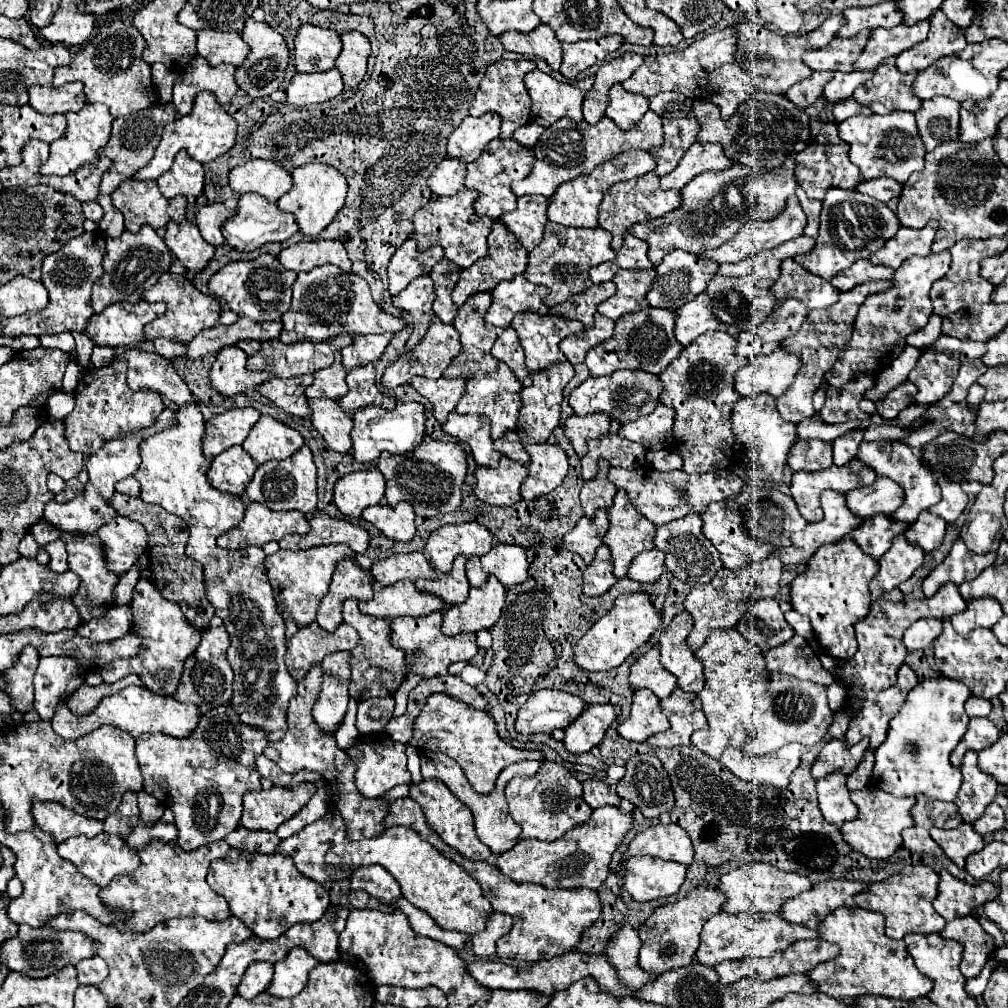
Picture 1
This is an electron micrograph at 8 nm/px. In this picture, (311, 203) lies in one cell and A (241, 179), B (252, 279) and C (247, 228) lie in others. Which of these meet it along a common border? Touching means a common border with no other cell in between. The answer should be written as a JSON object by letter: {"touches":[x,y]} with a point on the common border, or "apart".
{"A":{"touches":[289,190]},"B":"apart","C":{"touches":[289,213]}}

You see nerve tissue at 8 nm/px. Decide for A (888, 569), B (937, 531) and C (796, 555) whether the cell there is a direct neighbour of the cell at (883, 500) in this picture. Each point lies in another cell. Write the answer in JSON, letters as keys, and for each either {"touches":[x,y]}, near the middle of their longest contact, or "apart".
{"A":"apart","B":"apart","C":{"touches":[852,510]}}

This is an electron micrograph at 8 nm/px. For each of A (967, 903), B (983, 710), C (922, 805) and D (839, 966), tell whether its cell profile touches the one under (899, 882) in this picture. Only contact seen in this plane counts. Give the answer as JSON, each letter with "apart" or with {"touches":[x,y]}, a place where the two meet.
{"A":{"touches":[934,899]},"B":"apart","C":"apart","D":{"touches":[883,921]}}

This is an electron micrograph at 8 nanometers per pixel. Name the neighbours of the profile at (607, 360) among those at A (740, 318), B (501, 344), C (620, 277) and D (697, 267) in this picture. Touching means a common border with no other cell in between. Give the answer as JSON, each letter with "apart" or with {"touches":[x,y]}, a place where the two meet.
{"A":{"touches":[674,329]},"B":"apart","C":{"touches":[632,312]},"D":{"touches":[663,308]}}

